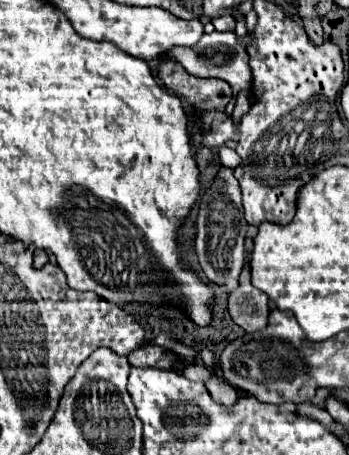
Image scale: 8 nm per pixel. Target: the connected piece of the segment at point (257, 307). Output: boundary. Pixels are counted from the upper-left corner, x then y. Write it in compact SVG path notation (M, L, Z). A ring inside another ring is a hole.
M252 240L246 242L246 264L240 274L240 286L230 294L228 298L228 308L232 320L244 328L246 332L256 332L262 330L268 322L268 296L262 294L258 288L250 284L250 268L248 268L248 258L252 250Z

